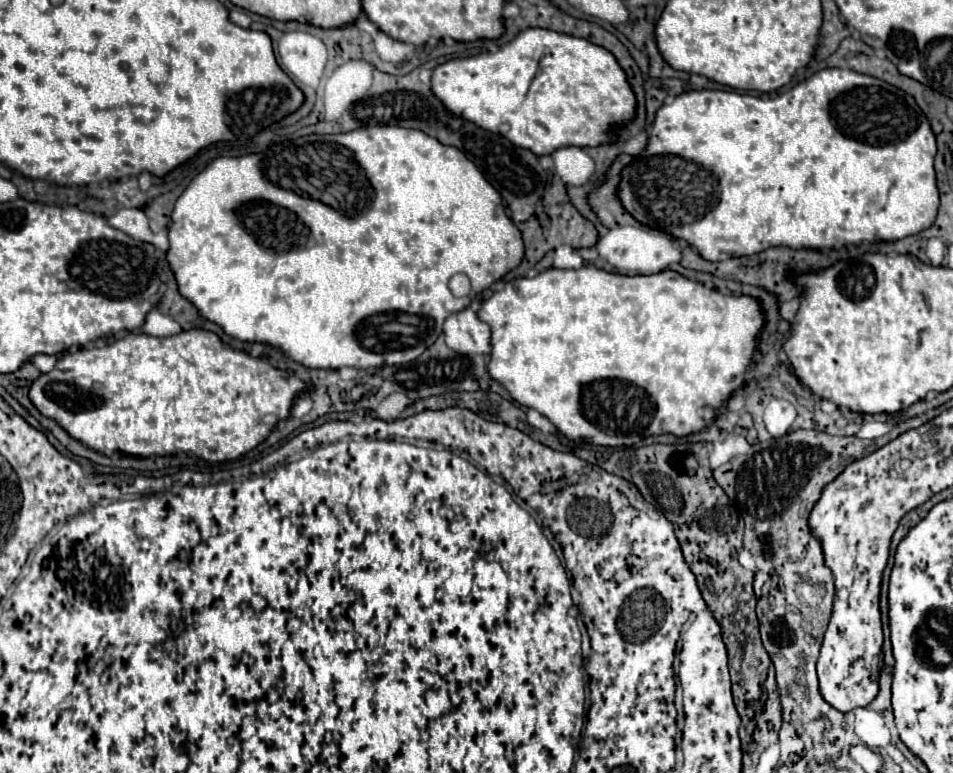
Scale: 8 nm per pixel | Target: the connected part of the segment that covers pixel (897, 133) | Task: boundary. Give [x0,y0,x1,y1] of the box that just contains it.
[617,68,937,262]

